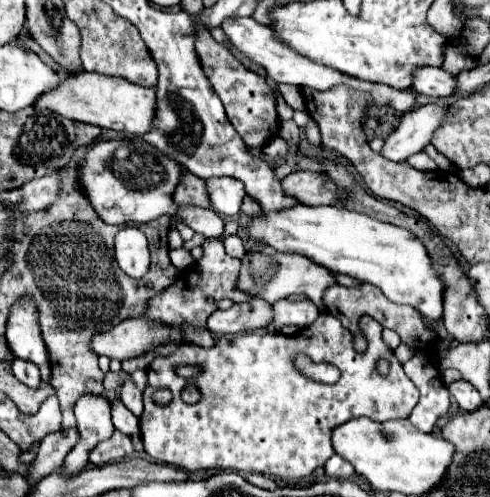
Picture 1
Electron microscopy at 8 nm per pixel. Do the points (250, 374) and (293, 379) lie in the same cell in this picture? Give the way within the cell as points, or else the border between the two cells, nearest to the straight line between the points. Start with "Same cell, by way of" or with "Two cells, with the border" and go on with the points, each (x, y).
Same cell, by way of (270, 385)

